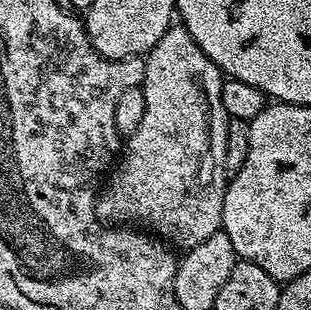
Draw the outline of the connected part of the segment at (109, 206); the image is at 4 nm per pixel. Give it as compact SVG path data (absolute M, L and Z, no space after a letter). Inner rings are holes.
M183 25L169 27L167 33L162 37L162 41L158 41L158 45L154 45L154 49L149 51L144 59L144 82L142 86L144 96L146 97L146 114L142 117L142 125L138 125L138 129L132 135L127 136L126 146L123 148L114 170L107 176L102 190L95 200L95 218L108 225L132 225L135 224L132 223L135 219L140 223L149 223L150 226L157 227L160 230L157 231L159 238L167 241L169 244L175 245L177 248L180 246L180 249L202 245L202 241L206 241L206 237L210 237L215 231L221 230L222 201L224 200L224 189L226 186L224 158L228 155L228 126L230 126L228 114L222 105L222 87L224 81L225 76L222 74L220 67L214 61L210 61L210 57L206 57L206 53L202 53L202 49L198 47L198 41L194 41L194 37L190 37L190 33Z

